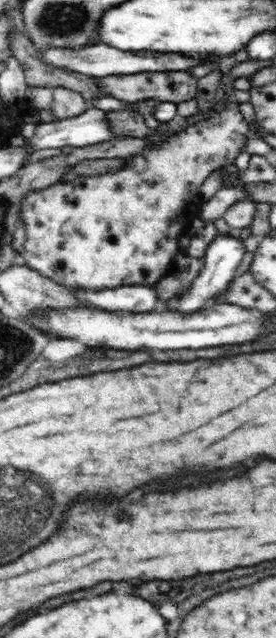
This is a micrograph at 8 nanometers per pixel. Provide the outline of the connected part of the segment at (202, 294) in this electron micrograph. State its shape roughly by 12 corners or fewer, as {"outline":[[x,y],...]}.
{"outline":[[230,234],[211,238],[202,269],[160,310],[193,314],[224,294],[246,253]]}

